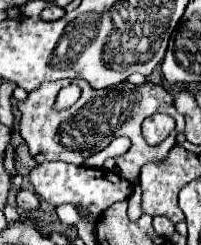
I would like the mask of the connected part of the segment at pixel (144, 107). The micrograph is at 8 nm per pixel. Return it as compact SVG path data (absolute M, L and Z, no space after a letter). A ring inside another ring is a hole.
M77 79L75 83L81 87L81 99L65 111L53 111L53 99L55 99L57 91L65 85L63 81L43 83L39 89L29 93L29 99L25 103L17 103L17 107L21 109L19 133L29 143L29 151L37 163L65 161L65 163L83 165L83 161L87 157L101 151L115 135L125 135L131 139L131 149L127 155L117 159L117 167L121 169L123 179L133 183L139 179L139 171L143 165L165 161L171 147L175 145L177 133L185 131L183 115L177 113L171 95L161 85L155 85L151 81L145 81L143 85L119 83L115 87L95 91L85 79ZM155 113L167 113L177 123L173 129L173 135L163 141L163 147L149 147L145 143L145 139L141 137L143 119L147 115L155 115Z

